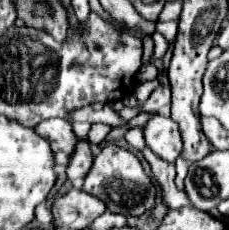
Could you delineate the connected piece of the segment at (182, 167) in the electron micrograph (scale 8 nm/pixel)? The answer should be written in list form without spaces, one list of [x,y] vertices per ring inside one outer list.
[[[182,157],[175,161],[176,177],[175,184],[179,190],[184,190],[184,179],[188,174],[189,164]]]

